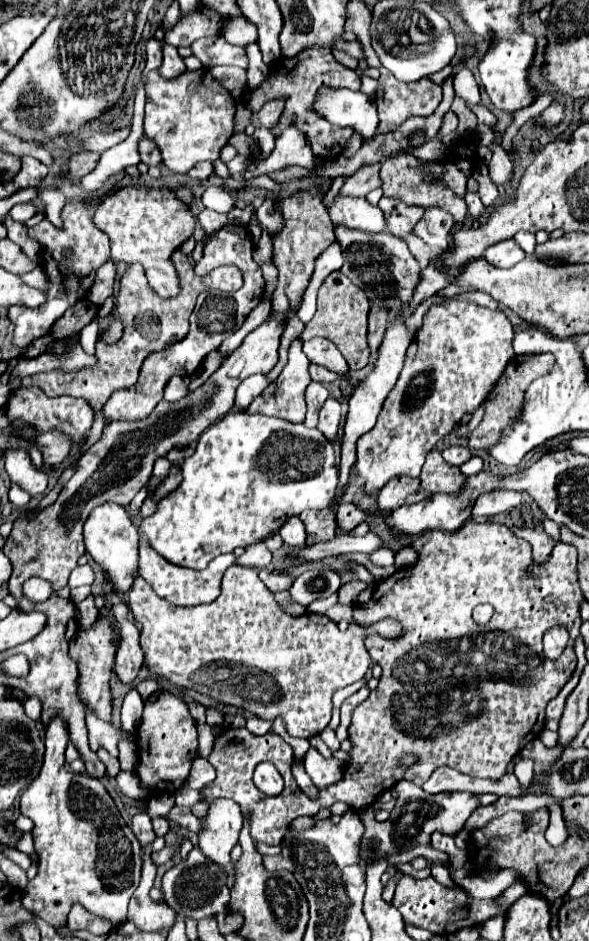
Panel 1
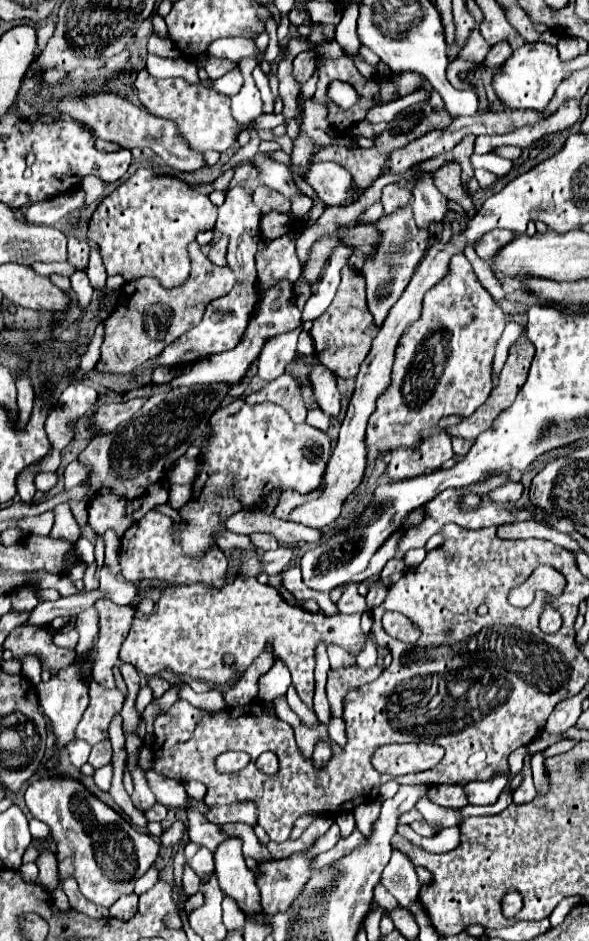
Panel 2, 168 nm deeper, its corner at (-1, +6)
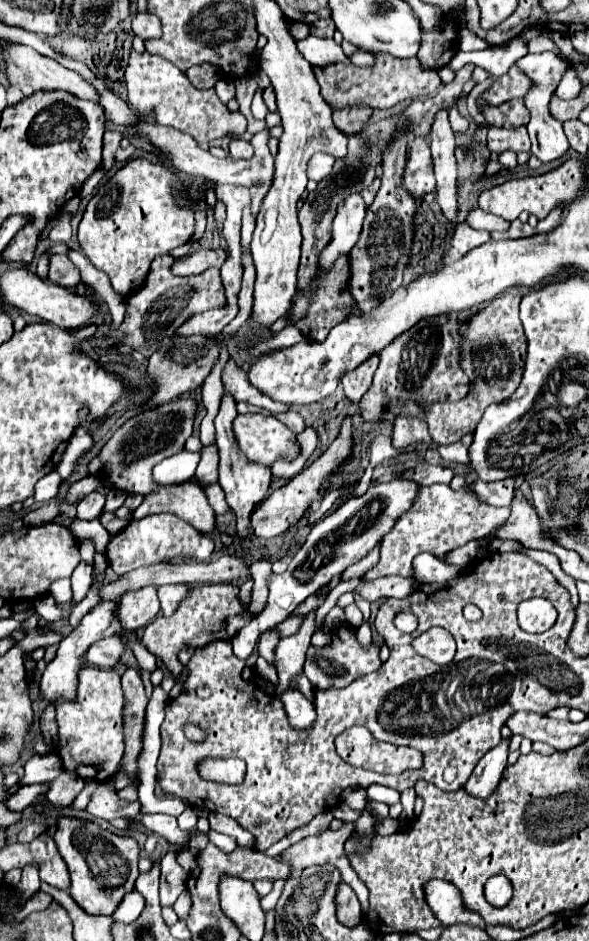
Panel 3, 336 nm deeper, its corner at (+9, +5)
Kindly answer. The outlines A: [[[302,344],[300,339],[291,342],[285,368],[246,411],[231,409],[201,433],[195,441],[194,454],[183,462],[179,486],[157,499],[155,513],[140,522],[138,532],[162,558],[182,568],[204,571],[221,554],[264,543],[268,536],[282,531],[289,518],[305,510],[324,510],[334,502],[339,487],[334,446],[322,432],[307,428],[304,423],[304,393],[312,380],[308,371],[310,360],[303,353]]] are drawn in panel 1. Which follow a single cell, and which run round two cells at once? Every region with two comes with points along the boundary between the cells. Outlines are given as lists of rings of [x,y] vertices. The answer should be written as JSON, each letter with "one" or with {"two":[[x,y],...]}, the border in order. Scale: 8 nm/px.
{"A":{"two":[[245,412],[272,415],[291,422],[303,423]]}}

